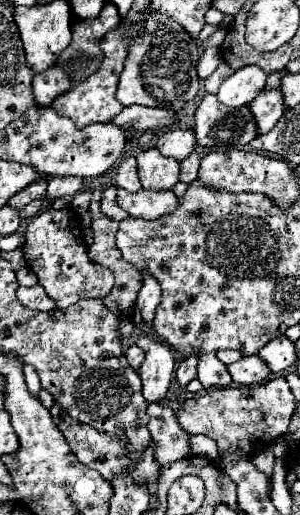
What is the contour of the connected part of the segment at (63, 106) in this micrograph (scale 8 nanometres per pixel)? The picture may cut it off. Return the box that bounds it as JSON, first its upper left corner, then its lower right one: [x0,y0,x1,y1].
[53,26,131,128]

